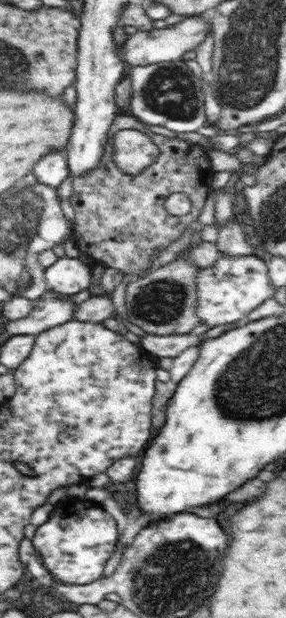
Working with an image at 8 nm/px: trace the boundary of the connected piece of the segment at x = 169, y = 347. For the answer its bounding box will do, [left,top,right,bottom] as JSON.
[139,333,205,359]

